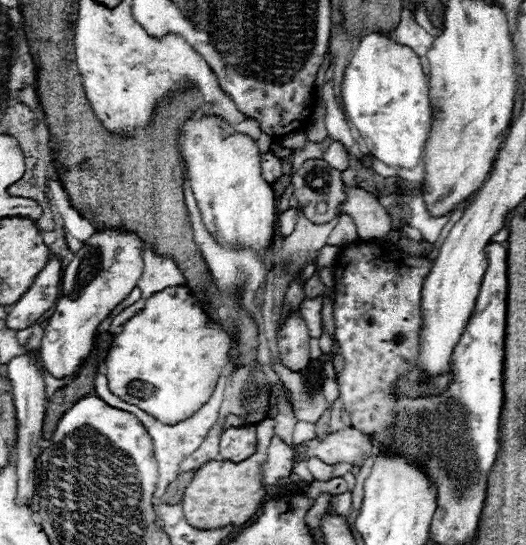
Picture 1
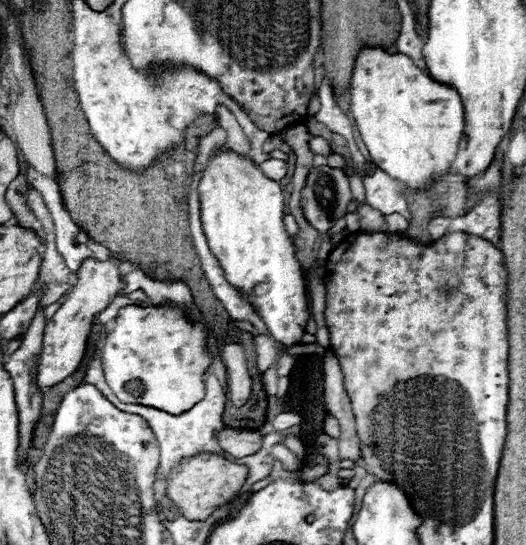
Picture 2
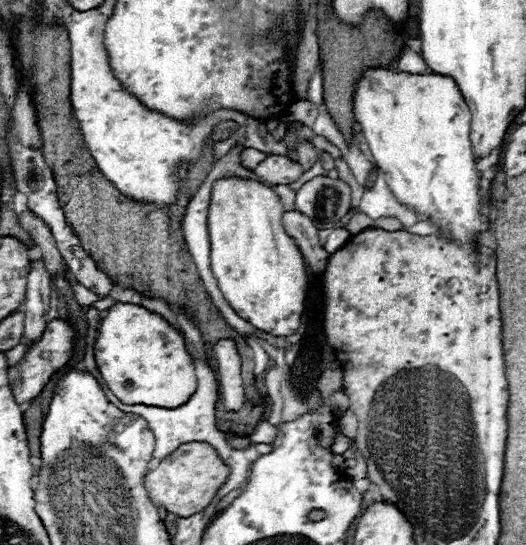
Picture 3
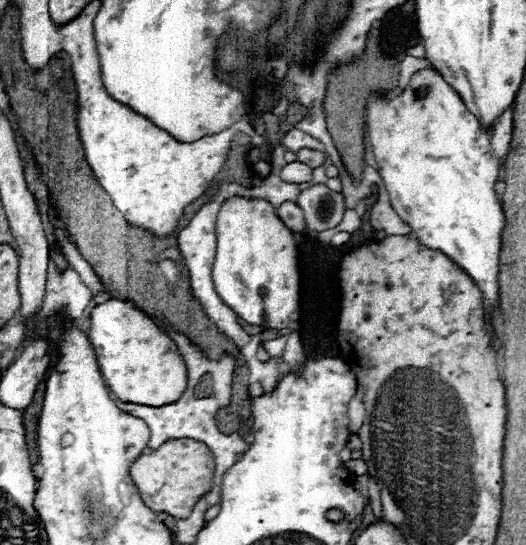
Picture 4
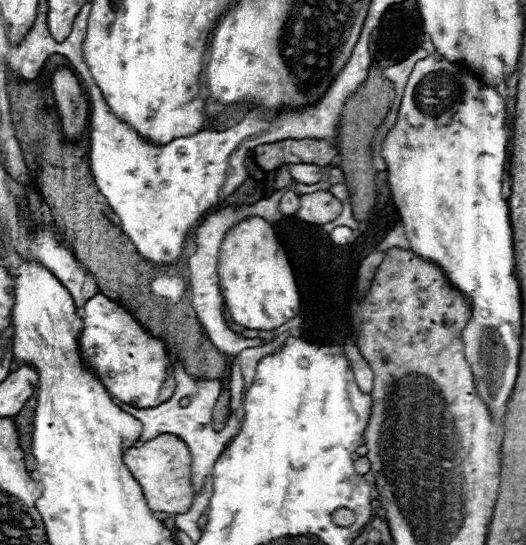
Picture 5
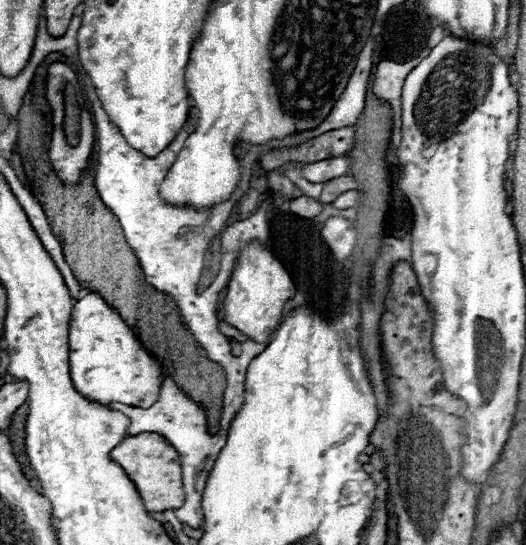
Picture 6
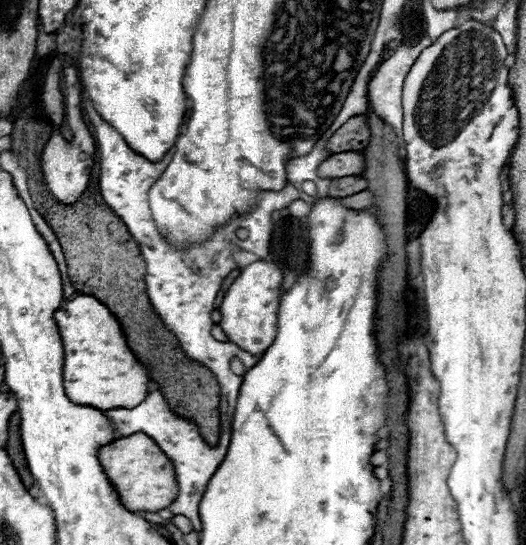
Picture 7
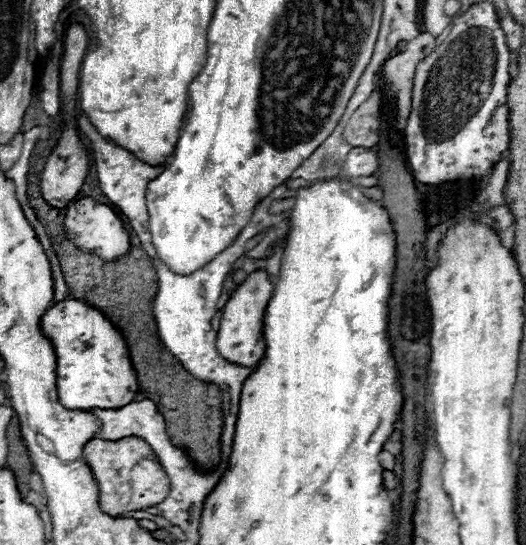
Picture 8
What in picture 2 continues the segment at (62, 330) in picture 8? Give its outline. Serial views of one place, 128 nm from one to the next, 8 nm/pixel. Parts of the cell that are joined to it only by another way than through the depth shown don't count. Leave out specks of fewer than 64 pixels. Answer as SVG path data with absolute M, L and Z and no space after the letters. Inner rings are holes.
M124 306L118 310L116 326L108 332L102 348L102 368L110 390L124 404L142 404L180 414L204 398L202 374L212 358L206 350L206 332L192 324L180 308L170 306Z

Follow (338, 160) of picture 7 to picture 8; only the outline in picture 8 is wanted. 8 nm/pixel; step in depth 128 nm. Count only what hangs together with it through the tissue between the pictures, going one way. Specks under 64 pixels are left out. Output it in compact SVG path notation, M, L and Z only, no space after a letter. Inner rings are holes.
M352 148L344 160L344 174L348 176L372 176L380 168L380 158L374 148Z

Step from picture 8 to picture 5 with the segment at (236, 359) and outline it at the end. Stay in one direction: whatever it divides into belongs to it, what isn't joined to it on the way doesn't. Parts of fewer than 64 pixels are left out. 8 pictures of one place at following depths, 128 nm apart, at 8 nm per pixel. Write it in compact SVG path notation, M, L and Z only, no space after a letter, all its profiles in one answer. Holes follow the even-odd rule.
M250 218L234 226L222 244L220 290L232 320L250 330L276 330L300 312L300 294L288 256L274 228L262 218Z

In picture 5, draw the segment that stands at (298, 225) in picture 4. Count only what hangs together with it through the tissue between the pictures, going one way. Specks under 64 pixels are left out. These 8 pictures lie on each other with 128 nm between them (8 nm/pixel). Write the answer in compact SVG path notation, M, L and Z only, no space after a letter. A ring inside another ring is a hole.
M288 190L288 192L284 194L284 198L282 198L282 214L284 214L284 216L296 214L296 210L298 210L298 200L300 200L300 196L294 194L292 190Z

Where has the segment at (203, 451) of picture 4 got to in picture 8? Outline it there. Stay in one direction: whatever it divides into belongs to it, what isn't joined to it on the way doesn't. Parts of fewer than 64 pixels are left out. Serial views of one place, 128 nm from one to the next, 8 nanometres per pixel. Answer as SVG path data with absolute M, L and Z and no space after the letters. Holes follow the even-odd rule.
M136 436L117 441L92 438L84 446L82 454L94 474L94 480L98 482L100 510L110 516L120 516L130 510L142 510L154 506L162 502L170 492L170 482L164 468L158 462L154 462L156 454L144 440Z

